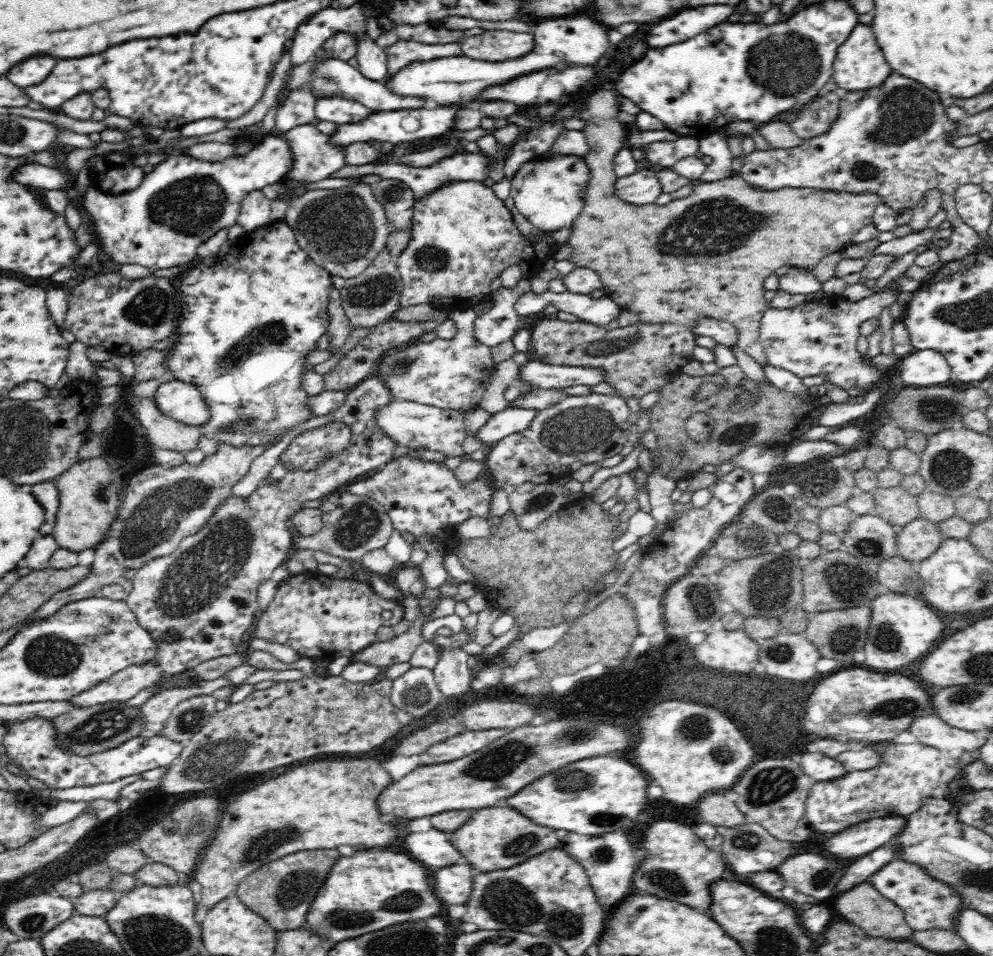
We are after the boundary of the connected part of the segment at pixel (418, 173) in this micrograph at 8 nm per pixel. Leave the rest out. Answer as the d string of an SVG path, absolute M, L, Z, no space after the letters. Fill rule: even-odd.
M523 129L522 132L517 136L517 138L509 145L504 145L497 142L497 149L495 155L488 155L484 151L462 153L456 152L448 157L444 157L439 162L432 164L426 168L412 168L411 166L406 166L405 164L390 164L386 161L379 161L376 163L368 163L360 166L347 165L338 170L336 174L330 174L330 177L334 178L350 178L354 176L368 176L368 174L374 174L374 176L380 176L384 180L399 180L403 182L412 192L415 194L417 199L422 198L426 193L431 193L433 190L440 188L440 185L447 183L451 180L463 180L463 181L474 181L480 183L488 183L490 174L493 168L493 161L504 165L504 162L510 158L512 148L516 142L522 142L526 140L526 134L530 132L530 129Z

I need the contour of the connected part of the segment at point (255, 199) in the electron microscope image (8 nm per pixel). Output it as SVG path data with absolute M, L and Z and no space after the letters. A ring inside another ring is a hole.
M262 191L249 192L241 202L237 223L246 231L253 231L271 221L271 200Z

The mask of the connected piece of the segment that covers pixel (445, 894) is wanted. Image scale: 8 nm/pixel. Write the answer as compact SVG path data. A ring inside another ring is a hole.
M464 862L438 868L432 874L436 898L444 904L462 904L472 890L472 876L479 871Z

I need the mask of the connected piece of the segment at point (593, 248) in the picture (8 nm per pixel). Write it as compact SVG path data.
M598 90L594 94L590 94L584 102L580 102L578 108L578 119L585 122L585 127L582 129L587 138L588 152L583 156L583 163L590 168L590 174L592 178L588 179L588 182L583 188L583 194L581 199L583 200L583 207L580 211L580 216L576 217L576 220L569 227L569 234L567 236L565 244L570 247L572 254L567 258L576 268L586 268L593 270L601 280L600 292L604 292L604 297L611 298L621 309L630 309L639 316L640 321L647 323L678 323L688 327L691 330L693 320L696 320L700 315L708 315L720 320L728 321L737 332L737 344L744 352L747 352L756 362L761 365L768 365L766 363L766 357L764 354L763 343L760 339L760 324L762 324L762 318L766 314L766 310L771 307L768 299L764 297L766 294L766 287L764 282L768 276L776 275L778 268L789 265L794 267L804 267L811 270L822 260L824 257L833 253L842 252L846 246L854 243L854 236L858 234L858 231L864 226L868 226L874 222L874 210L879 204L882 204L882 195L876 194L872 191L864 191L859 193L851 193L846 191L829 191L824 189L815 188L792 188L782 187L776 190L764 190L758 188L750 183L748 180L742 179L742 177L733 175L731 177L713 181L709 183L697 182L695 187L689 196L681 199L672 199L666 205L658 205L656 203L646 204L646 206L636 206L634 204L628 204L620 200L615 195L614 183L617 179L615 172L613 171L613 160L616 153L620 149L626 148L625 140L627 133L630 129L625 123L619 120L619 114L621 113L620 106L614 98L612 92L608 90Z

